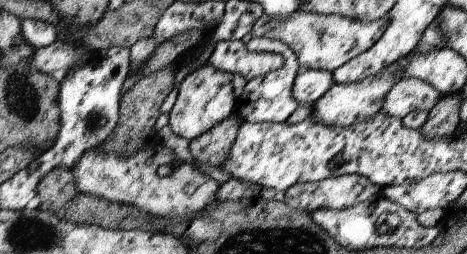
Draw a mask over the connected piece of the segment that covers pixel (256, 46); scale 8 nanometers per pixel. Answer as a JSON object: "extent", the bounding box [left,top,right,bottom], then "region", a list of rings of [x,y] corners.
{"extent":[234,37,302,123],"region":[[[256,37],[250,39],[245,45],[250,52],[278,54],[284,59],[284,64],[275,71],[269,72],[264,76],[254,77],[249,80],[242,91],[236,97],[236,107],[234,113],[238,113],[246,122],[279,123],[286,122],[292,113],[299,107],[298,103],[292,98],[292,85],[298,73],[302,71],[296,55],[292,49],[279,40],[270,40],[266,37]]]}

